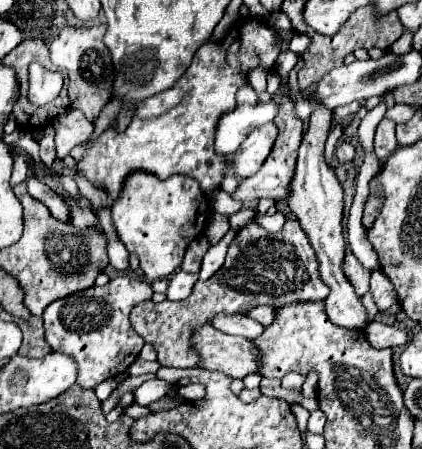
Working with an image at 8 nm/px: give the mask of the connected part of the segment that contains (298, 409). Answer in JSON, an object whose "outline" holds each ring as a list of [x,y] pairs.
{"outline":[[[298,404],[291,405],[291,411],[296,417],[298,428],[301,433],[306,433],[308,431],[307,422],[310,416],[310,412]]]}

